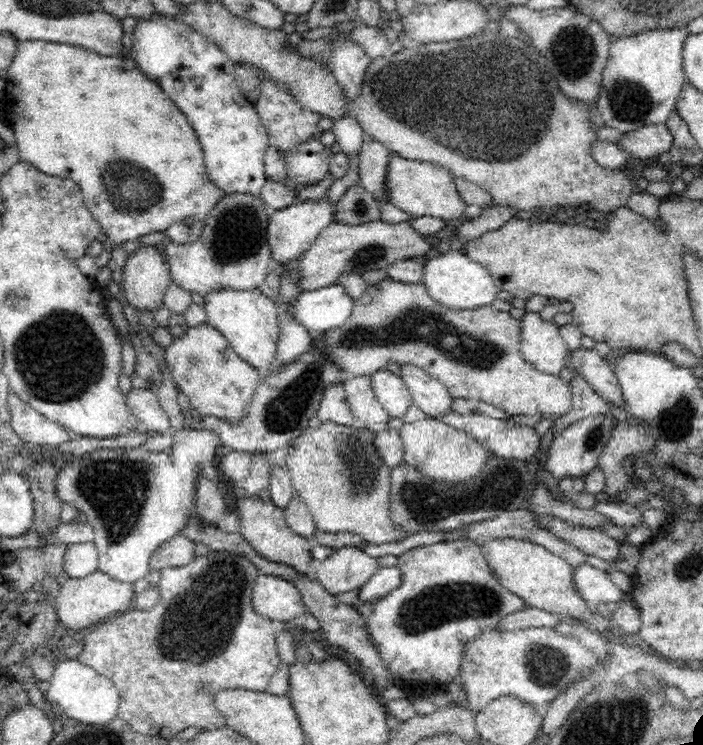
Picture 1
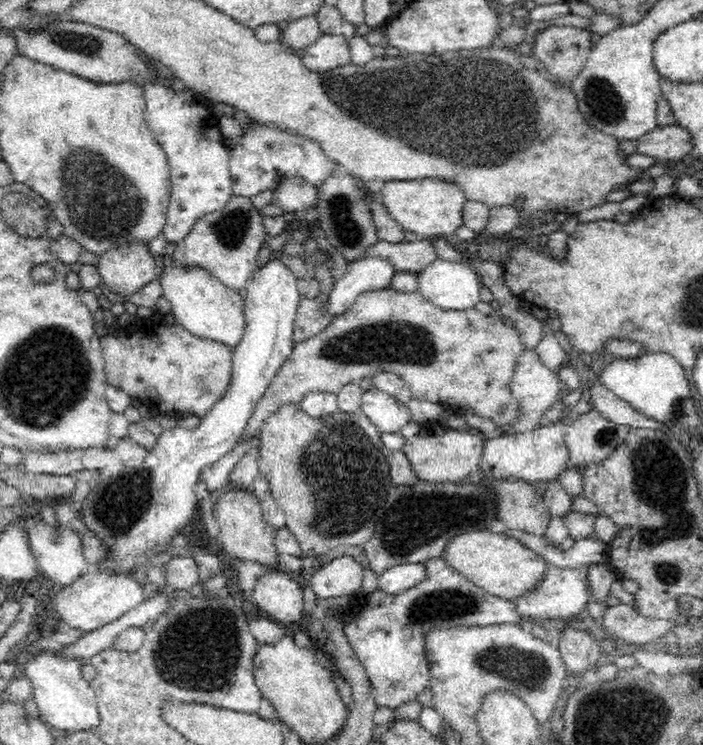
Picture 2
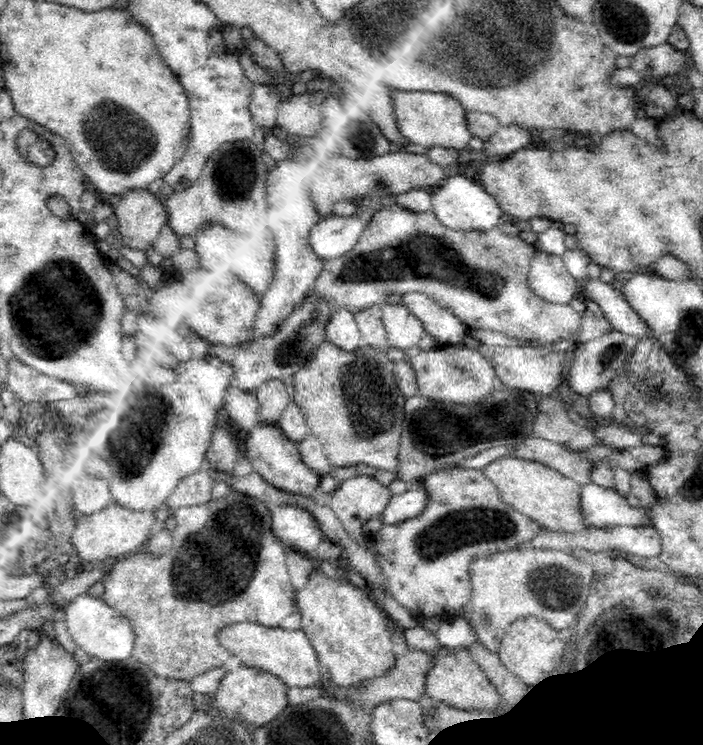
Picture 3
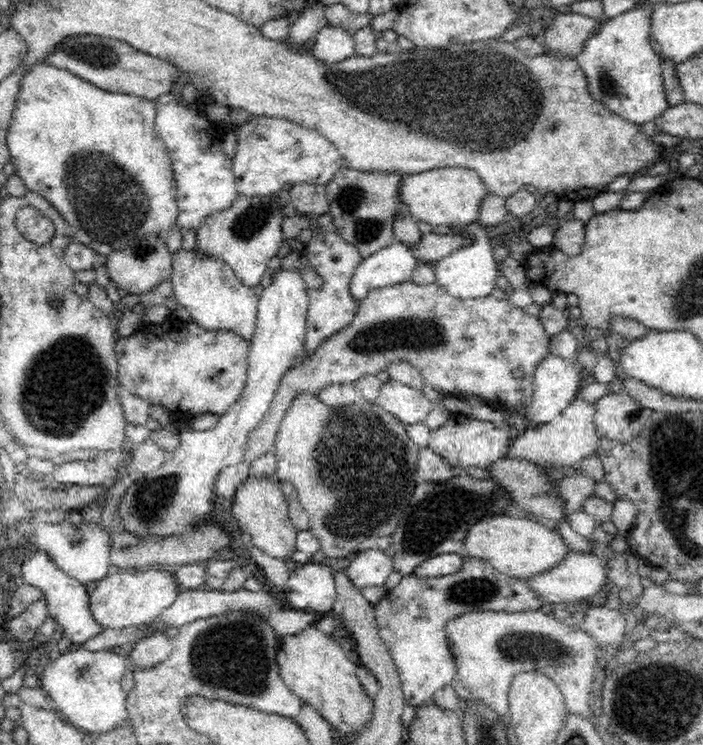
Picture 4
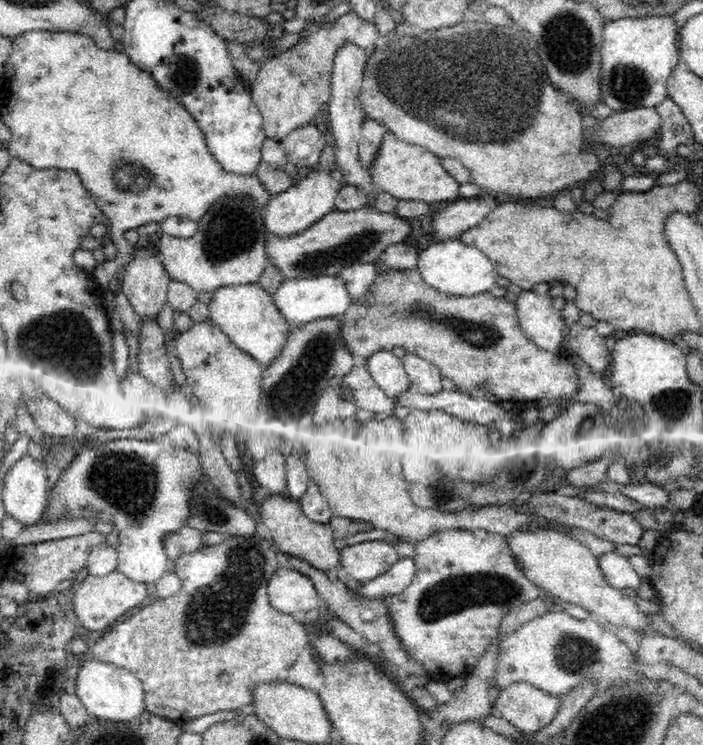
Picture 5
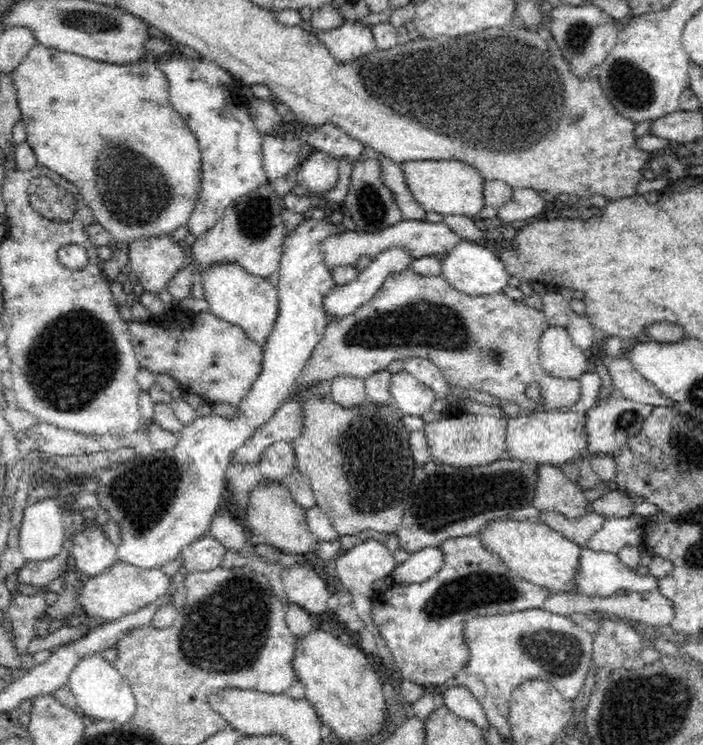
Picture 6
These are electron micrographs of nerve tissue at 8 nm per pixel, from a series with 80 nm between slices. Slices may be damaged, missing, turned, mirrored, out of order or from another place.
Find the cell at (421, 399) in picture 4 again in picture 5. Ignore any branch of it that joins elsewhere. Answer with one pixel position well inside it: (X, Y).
(387, 370)

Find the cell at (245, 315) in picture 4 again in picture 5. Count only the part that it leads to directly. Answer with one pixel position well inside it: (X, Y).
(248, 314)

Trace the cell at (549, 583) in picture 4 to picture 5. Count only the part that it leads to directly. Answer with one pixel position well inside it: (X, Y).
(616, 568)

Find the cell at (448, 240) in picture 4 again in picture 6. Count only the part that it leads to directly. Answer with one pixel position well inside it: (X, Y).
(420, 239)

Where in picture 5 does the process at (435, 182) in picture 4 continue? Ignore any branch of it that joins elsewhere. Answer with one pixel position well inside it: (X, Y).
(409, 173)

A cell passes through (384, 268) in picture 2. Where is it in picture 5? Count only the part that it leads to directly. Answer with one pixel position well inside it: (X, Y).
(299, 301)

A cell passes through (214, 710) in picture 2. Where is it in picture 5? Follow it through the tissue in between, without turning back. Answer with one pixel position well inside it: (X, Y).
(295, 714)

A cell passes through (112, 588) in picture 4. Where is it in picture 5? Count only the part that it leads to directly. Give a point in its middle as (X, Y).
(99, 601)

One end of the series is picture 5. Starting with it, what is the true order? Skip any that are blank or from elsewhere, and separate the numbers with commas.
5, 1, 3, 6, 2, 4

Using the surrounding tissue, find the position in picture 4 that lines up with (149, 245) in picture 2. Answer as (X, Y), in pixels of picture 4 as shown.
(162, 251)

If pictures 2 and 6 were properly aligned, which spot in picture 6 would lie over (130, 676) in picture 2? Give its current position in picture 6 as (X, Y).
(160, 657)

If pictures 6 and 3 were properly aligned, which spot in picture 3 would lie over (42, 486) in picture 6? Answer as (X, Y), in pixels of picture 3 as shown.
(27, 432)

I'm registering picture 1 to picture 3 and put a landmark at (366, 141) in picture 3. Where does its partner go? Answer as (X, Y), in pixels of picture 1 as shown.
(365, 208)

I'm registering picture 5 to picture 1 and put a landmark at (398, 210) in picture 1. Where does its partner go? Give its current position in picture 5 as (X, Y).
(395, 194)

